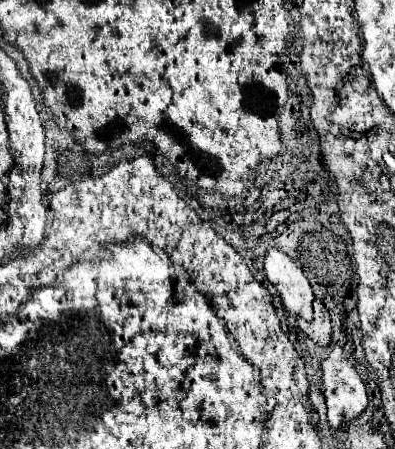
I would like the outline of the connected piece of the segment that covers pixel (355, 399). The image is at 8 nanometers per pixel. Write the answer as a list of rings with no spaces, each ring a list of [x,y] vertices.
[[[331,344],[327,358],[321,360],[323,368],[323,396],[327,400],[327,420],[331,428],[341,426],[341,422],[349,422],[357,418],[367,406],[367,388],[357,372],[357,368],[345,358],[345,350],[341,344]]]

